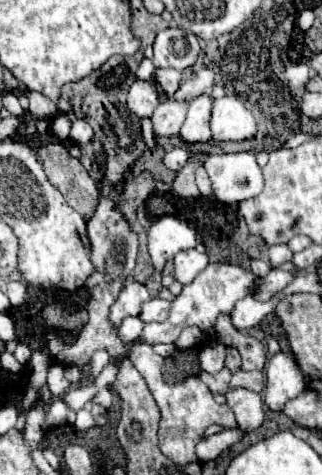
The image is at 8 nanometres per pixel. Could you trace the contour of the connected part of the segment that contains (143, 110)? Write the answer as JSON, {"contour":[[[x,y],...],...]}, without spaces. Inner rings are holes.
{"contour":[[[136,80],[130,86],[130,90],[128,90],[128,106],[138,118],[150,116],[158,104],[160,104],[158,86],[156,86],[154,80]]]}

